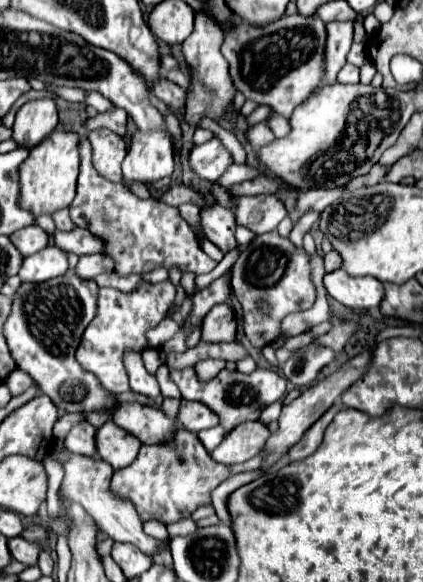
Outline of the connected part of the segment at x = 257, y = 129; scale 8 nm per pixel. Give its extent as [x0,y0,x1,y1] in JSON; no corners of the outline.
[246,121,274,153]

